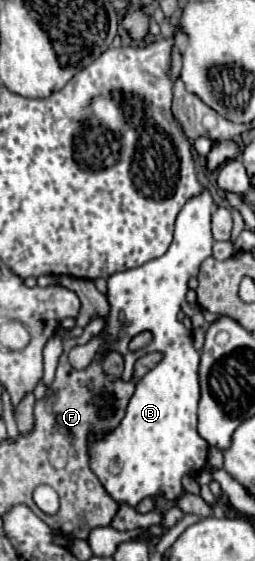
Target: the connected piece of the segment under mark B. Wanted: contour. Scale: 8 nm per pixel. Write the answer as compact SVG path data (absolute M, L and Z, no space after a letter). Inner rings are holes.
M197 171L198 179L205 189L201 194L189 198L177 214L175 234L169 250L161 258L149 260L139 268L117 272L107 278L109 316L105 318L101 338L105 352L117 350L125 360L121 380L131 380L133 364L137 358L149 352L163 352L165 356L139 380L119 426L105 434L89 434L87 438L91 470L97 474L107 494L113 500L121 500L133 506L147 496L165 496L167 500L179 498L183 492L181 478L185 474L197 476L207 464L209 446L197 434L199 354L193 348L191 330L187 330L177 320L181 302L187 294L189 278L197 276L201 262L211 256L209 238L213 238L213 200L206 189L209 183L206 172ZM143 330L153 334L153 342L139 352L131 352L127 348L129 340Z

